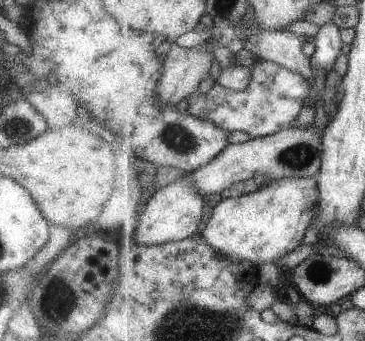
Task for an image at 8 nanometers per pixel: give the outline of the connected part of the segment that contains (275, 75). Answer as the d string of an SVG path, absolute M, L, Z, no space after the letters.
M264 61L261 65L253 64L250 73L251 81L244 91L235 92L215 83L206 93L192 93L188 99L187 111L192 116L214 123L228 133L241 131L250 138L256 138L280 132L294 125L307 99L311 97L312 105L315 102L315 88L311 91L311 85L303 74L292 72L270 61Z

